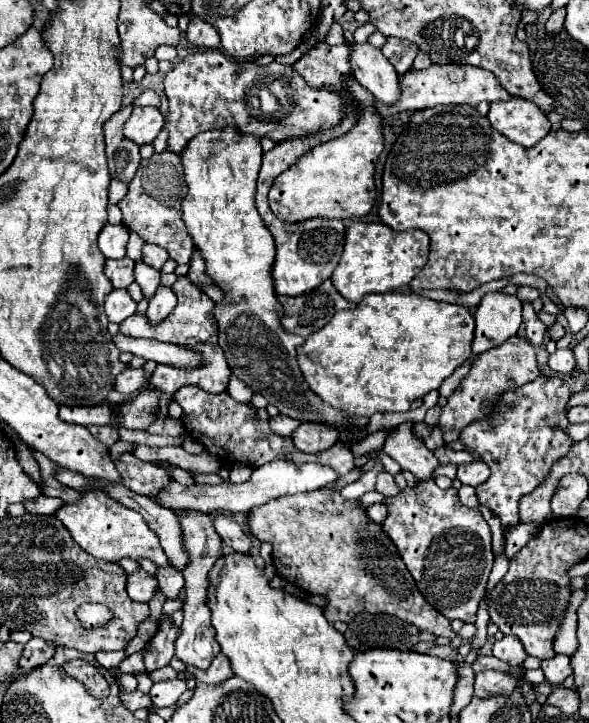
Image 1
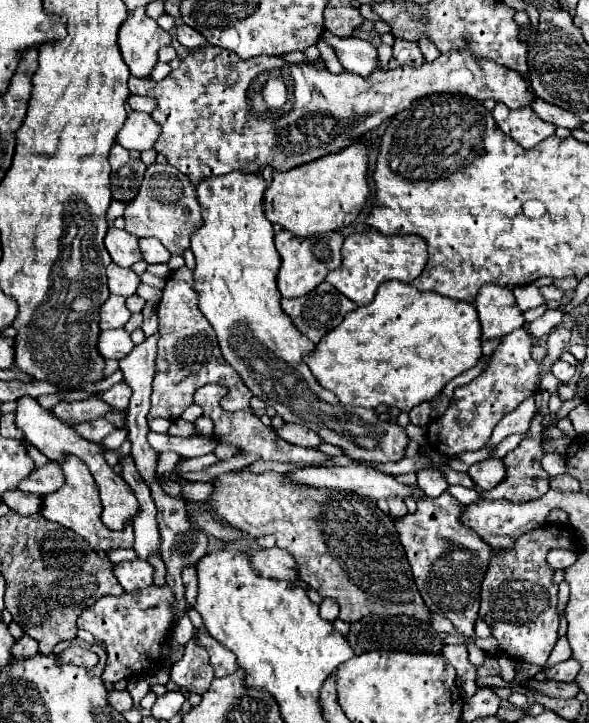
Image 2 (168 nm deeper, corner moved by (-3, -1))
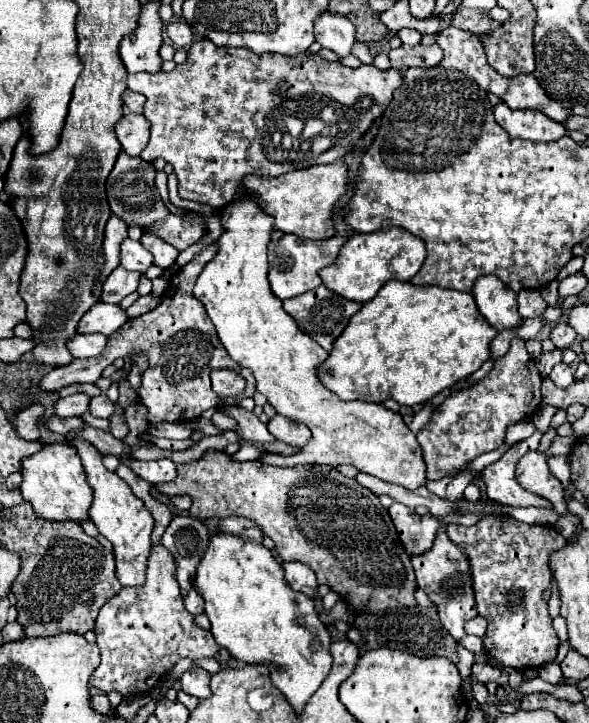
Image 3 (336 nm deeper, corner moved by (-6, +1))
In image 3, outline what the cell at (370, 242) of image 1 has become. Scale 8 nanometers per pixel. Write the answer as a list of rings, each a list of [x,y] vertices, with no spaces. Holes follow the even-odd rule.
[[[382,228],[370,234],[354,234],[342,246],[336,262],[322,268],[320,276],[332,292],[338,292],[348,300],[358,300],[360,304],[364,304],[372,300],[378,294],[378,290],[392,278],[402,282],[412,280],[416,272],[422,268],[424,260],[426,246],[418,236],[412,236],[402,228]]]

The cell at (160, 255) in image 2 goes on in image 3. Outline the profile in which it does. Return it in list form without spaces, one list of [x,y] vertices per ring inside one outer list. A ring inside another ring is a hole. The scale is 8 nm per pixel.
[[[142,236],[140,242],[146,250],[150,250],[150,254],[154,256],[156,266],[170,268],[178,258],[178,250],[174,246],[170,246],[168,242],[164,242],[162,238],[158,238],[158,236]]]

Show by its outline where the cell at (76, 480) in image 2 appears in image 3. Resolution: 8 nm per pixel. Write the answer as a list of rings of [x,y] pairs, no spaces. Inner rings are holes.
[[[66,442],[56,444],[44,444],[42,452],[30,456],[28,460],[22,460],[22,484],[20,492],[24,500],[28,500],[36,512],[38,518],[50,520],[50,522],[68,522],[74,520],[78,524],[90,522],[88,510],[92,504],[92,488],[86,480],[86,472],[82,468],[80,456],[76,454],[76,448]]]

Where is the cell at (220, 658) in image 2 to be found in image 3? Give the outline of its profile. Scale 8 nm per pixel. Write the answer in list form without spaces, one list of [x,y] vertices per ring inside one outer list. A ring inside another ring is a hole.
[[[160,544],[150,554],[144,586],[122,588],[110,598],[98,612],[94,632],[102,662],[90,676],[90,686],[100,688],[104,694],[112,690],[118,690],[122,696],[148,694],[180,658],[214,658],[222,668],[230,668],[230,652],[216,644],[210,630],[198,628],[194,616],[186,612],[180,586],[174,580],[174,560]]]

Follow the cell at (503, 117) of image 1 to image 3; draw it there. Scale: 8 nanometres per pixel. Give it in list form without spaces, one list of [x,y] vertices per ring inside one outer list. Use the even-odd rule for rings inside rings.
[[[504,102],[494,106],[496,122],[512,136],[532,142],[552,142],[566,136],[566,128],[560,122],[546,118],[536,110],[510,110]]]

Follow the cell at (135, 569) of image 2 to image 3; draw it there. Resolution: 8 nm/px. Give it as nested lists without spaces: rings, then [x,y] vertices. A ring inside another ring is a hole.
[[[66,440],[66,442],[74,444],[74,448],[78,450],[78,456],[82,458],[82,466],[86,470],[90,486],[94,488],[94,502],[90,506],[90,518],[98,526],[100,534],[106,536],[114,544],[116,576],[120,584],[142,586],[146,580],[148,556],[152,552],[152,544],[150,544],[150,532],[154,528],[152,514],[144,508],[144,502],[134,496],[128,482],[124,482],[118,474],[104,468],[102,454],[90,442],[86,440]]]

